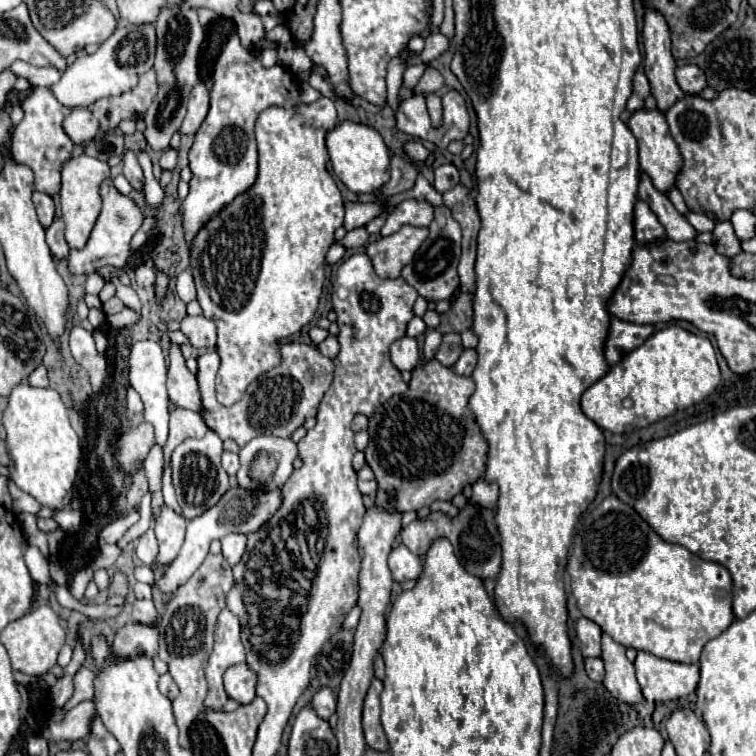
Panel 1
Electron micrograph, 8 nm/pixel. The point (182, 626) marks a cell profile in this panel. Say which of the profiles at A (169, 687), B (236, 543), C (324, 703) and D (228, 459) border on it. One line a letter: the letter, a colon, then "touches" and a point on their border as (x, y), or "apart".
A: touches (175, 683)
B: touches (225, 560)
C: apart
D: apart

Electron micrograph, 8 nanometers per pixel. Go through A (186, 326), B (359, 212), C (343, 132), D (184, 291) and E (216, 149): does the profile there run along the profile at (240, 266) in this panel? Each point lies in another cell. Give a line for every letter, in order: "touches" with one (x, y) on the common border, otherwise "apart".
A: touches (215, 325)
B: touches (344, 215)
C: touches (325, 140)
D: touches (194, 282)
E: touches (257, 165)

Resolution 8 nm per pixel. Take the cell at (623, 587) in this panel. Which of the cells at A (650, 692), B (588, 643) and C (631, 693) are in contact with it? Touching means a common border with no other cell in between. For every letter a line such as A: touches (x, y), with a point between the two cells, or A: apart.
A: touches (667, 659)
B: touches (592, 621)
C: touches (614, 639)

